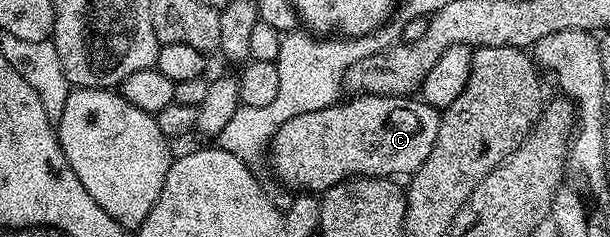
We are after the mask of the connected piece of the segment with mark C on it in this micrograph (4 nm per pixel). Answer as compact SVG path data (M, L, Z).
M360 94L350 100L352 102L340 100L329 108L295 116L281 124L279 131L272 136L269 147L271 170L285 185L299 190L295 192L322 192L354 177L394 179L399 176L395 174L411 176L432 152L440 119L436 107L415 96L390 98L380 94Z

